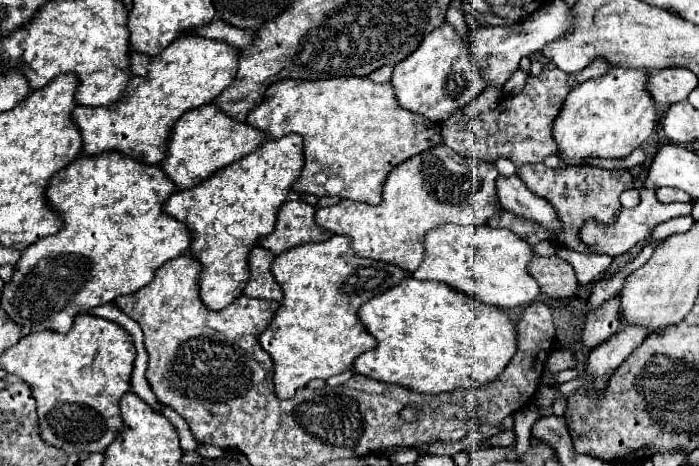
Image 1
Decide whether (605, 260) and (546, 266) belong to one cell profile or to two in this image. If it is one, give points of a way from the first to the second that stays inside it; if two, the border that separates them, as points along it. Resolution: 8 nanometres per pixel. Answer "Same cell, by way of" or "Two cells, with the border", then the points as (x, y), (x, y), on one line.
Two cells, with the border (557, 254), (559, 257), (561, 257), (561, 259), (568, 261), (573, 266), (577, 279), (580, 283), (581, 291)

